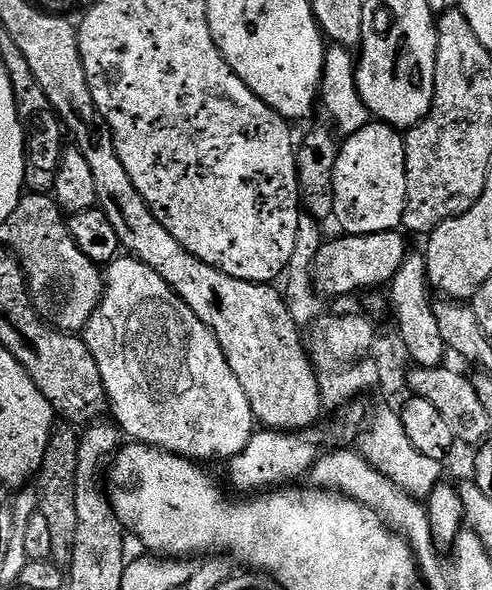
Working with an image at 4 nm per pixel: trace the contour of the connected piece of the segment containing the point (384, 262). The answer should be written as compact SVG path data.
M398 229L364 236L342 233L338 237L339 239L327 238L323 242L313 265L314 286L326 297L354 295L357 291L366 293L371 289L385 288L390 280L396 277L408 254L405 239L407 236Z

